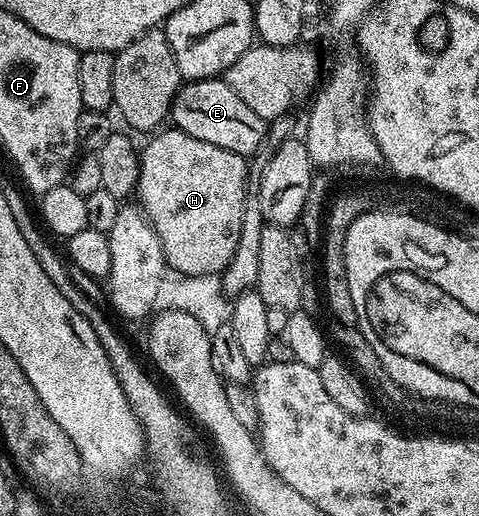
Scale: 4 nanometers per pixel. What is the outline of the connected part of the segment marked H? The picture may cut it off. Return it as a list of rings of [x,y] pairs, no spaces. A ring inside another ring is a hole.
[[[159,130],[151,138],[155,139],[146,148],[141,148],[142,172],[138,178],[137,206],[156,229],[162,242],[166,266],[171,272],[182,275],[217,275],[228,265],[228,261],[232,261],[232,253],[236,253],[236,241],[240,241],[247,160],[228,149],[208,145],[208,141],[196,141],[196,137],[188,137],[188,133],[183,131],[166,130]]]

